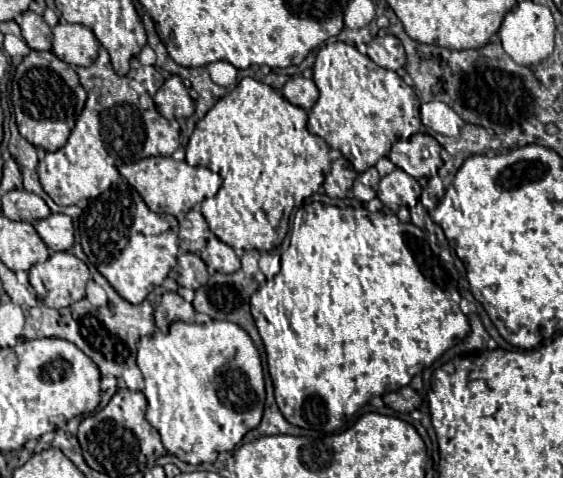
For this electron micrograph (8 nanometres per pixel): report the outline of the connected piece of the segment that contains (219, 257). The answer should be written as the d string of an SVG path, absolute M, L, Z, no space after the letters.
M214 234L210 236L206 248L200 252L200 258L206 262L208 268L212 268L216 272L240 270L240 258L236 256L236 252L228 244L218 240Z

